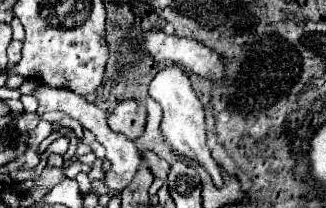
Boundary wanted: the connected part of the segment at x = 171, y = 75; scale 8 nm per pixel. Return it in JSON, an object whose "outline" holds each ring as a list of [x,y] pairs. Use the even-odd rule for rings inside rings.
{"outline":[[[172,65],[172,67],[164,67],[156,73],[156,77],[150,83],[148,89],[150,97],[156,99],[162,105],[164,117],[162,117],[162,125],[160,125],[160,133],[162,139],[176,151],[182,155],[192,157],[194,161],[198,161],[210,175],[212,181],[216,183],[216,187],[222,187],[222,175],[220,175],[220,167],[218,163],[212,159],[210,149],[206,145],[206,127],[204,127],[204,107],[198,99],[198,95],[194,93],[192,85],[190,85],[190,77],[184,69]]]}

